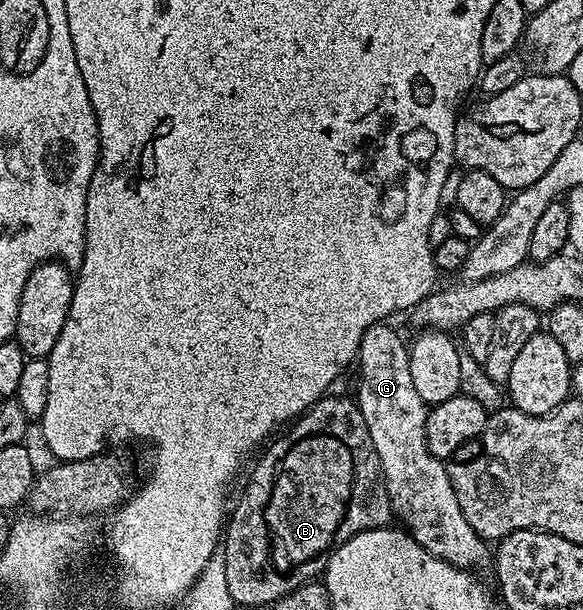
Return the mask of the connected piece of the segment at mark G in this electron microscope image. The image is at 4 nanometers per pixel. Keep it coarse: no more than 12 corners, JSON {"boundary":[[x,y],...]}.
{"boundary":[[390,325],[360,343],[354,393],[397,521],[459,568],[489,563]]}

